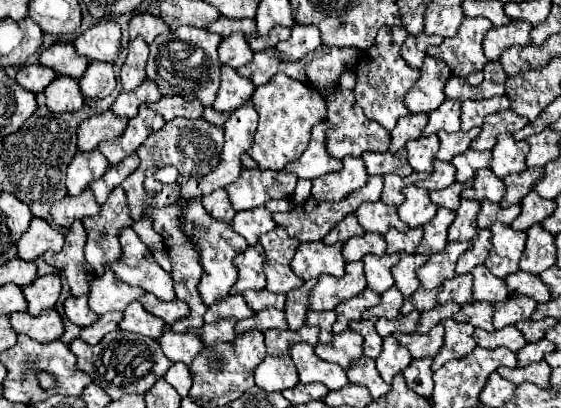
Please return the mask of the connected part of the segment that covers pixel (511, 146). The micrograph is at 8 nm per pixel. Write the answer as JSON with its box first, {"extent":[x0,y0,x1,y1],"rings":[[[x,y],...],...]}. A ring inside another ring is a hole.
{"extent":[491,134,529,178],"rings":[[[499,134],[497,144],[493,146],[493,158],[491,158],[491,172],[497,178],[503,178],[507,174],[515,174],[525,170],[525,158],[529,154],[529,144],[525,140],[517,142],[511,134]]]}

